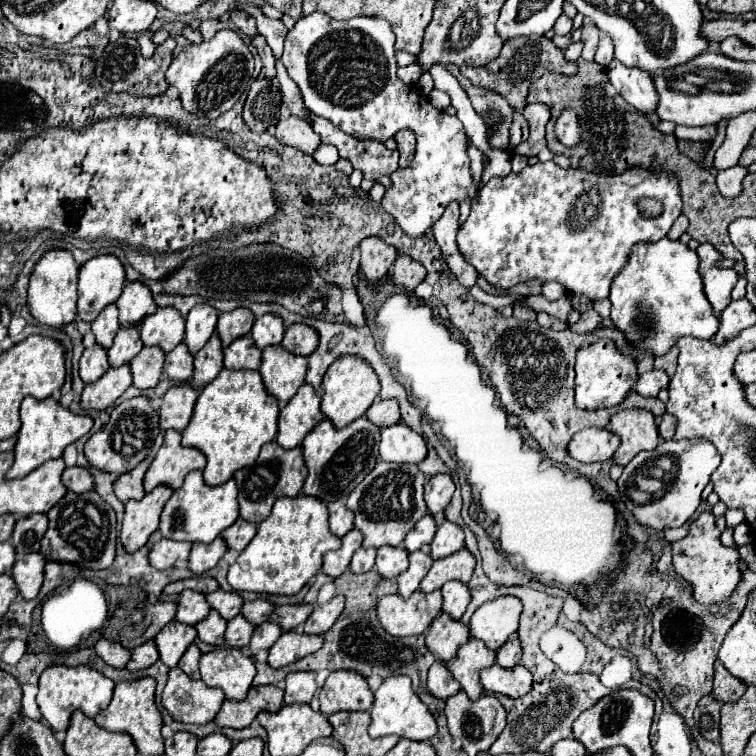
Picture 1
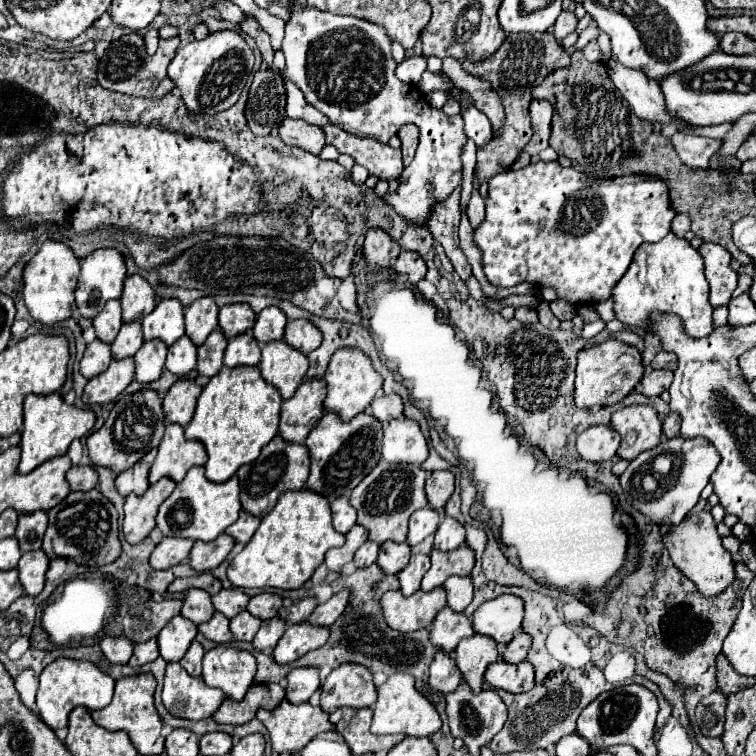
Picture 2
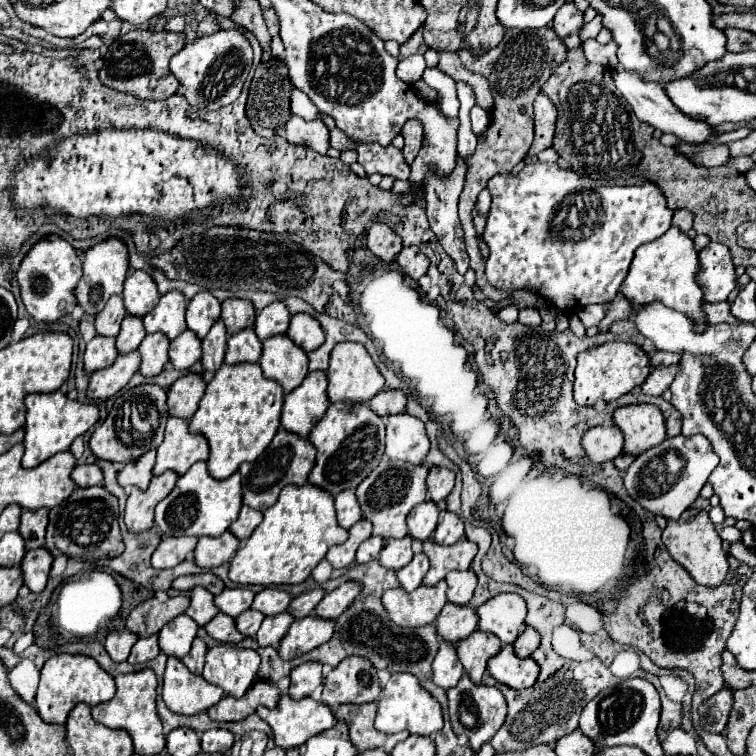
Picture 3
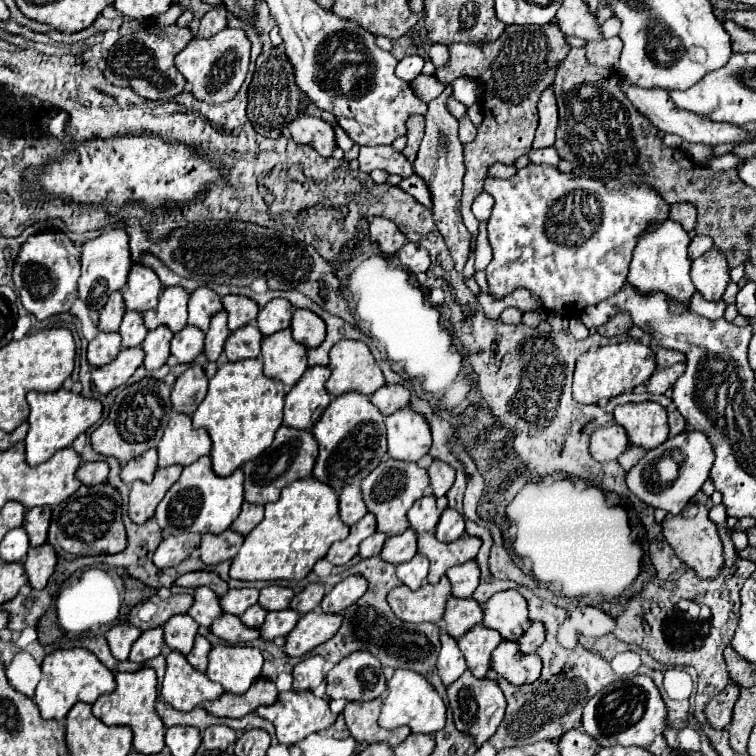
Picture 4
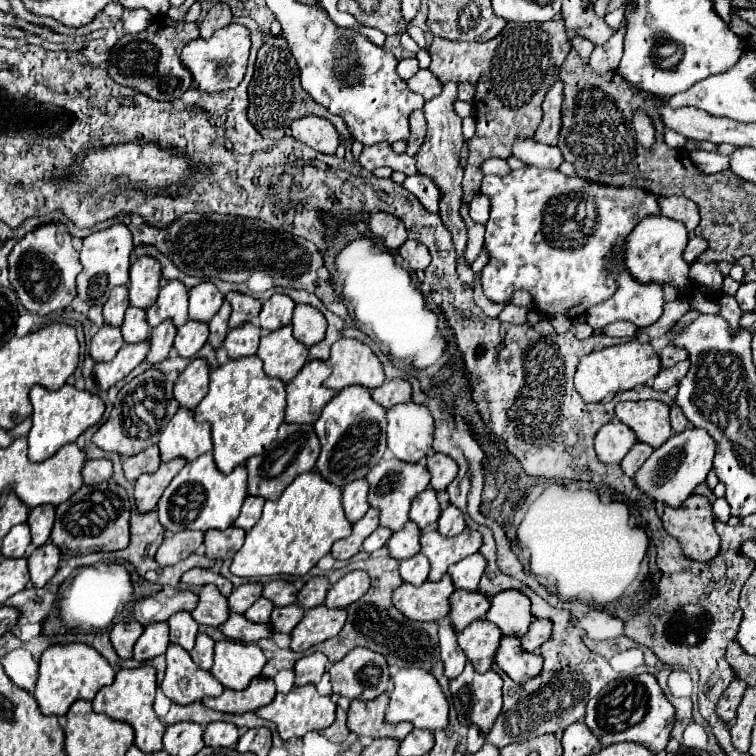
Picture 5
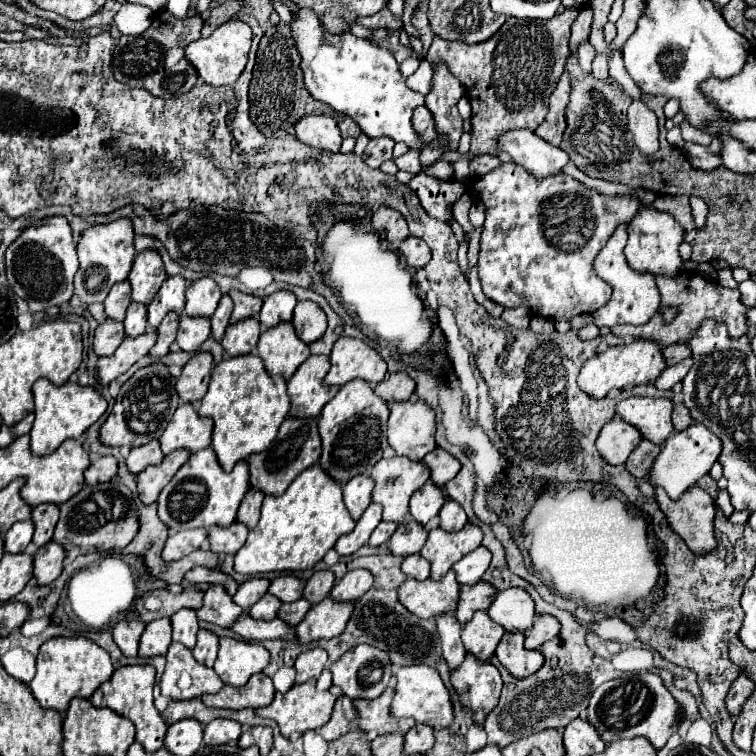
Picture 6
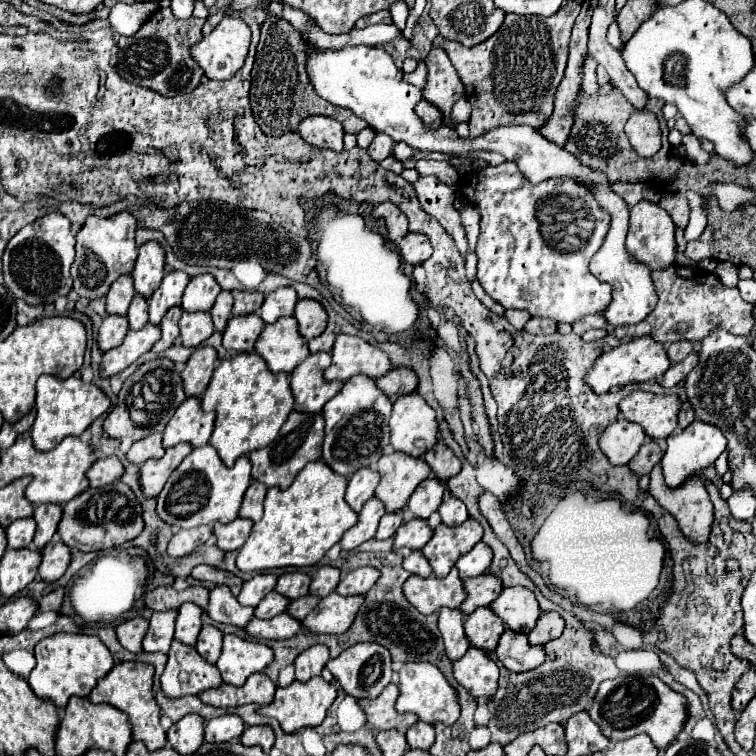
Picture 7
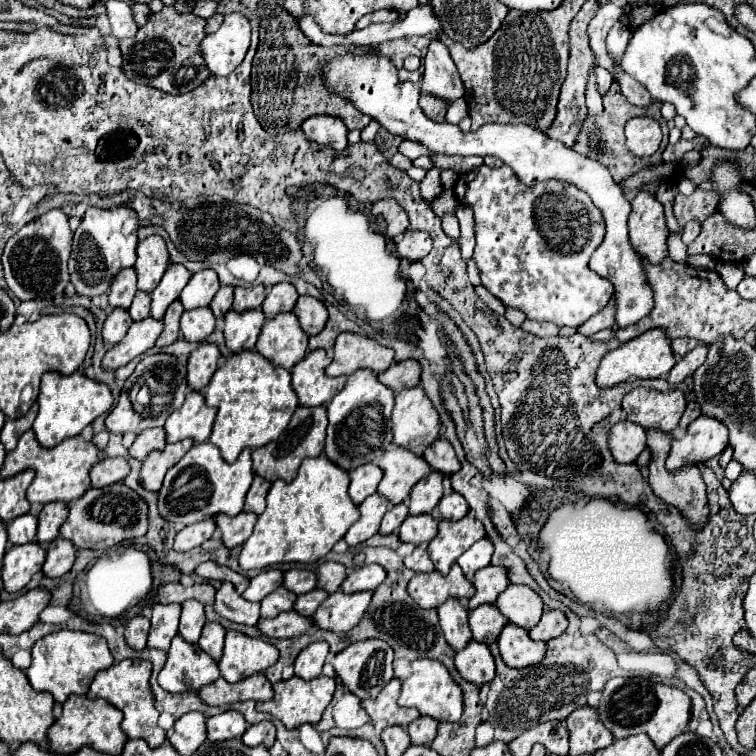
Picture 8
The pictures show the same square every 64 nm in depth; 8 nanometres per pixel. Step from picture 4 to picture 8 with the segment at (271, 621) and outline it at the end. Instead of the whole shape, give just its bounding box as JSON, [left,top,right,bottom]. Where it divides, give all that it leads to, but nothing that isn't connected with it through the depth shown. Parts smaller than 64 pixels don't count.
[294,588,328,616]

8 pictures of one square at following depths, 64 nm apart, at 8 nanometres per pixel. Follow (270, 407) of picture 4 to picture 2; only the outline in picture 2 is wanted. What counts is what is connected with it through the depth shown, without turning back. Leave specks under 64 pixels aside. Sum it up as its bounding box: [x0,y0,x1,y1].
[184,366,282,482]

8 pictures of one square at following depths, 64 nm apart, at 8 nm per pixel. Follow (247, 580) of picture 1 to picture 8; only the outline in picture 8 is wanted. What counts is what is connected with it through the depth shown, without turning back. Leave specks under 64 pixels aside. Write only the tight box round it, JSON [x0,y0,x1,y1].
[240,454,360,570]

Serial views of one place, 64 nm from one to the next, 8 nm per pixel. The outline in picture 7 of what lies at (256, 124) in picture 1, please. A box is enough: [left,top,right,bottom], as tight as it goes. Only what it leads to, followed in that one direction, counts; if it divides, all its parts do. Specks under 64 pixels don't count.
[250,10,368,136]

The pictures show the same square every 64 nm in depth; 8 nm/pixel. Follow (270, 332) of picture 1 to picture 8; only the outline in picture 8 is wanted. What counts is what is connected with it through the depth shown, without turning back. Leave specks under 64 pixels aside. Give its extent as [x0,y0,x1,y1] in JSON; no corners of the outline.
[262,282,298,318]

